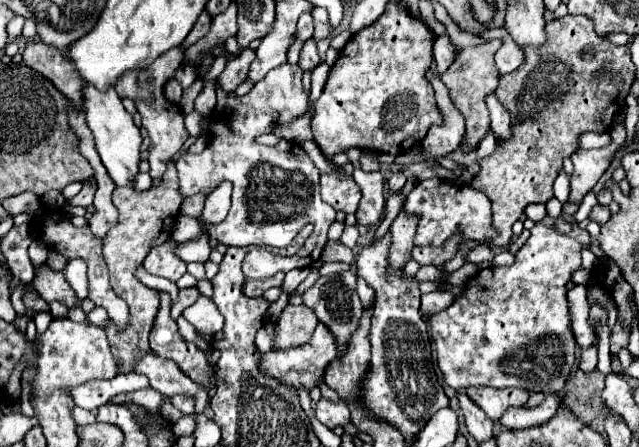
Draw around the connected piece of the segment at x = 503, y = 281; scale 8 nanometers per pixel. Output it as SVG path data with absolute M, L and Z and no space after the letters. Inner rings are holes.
M540 222L530 232L532 236L518 250L512 266L490 266L480 270L466 282L464 292L454 296L454 302L446 310L428 318L436 342L438 366L446 384L458 392L470 386L516 386L528 392L554 394L564 388L576 364L576 336L568 308L568 278L582 266L582 244Z

